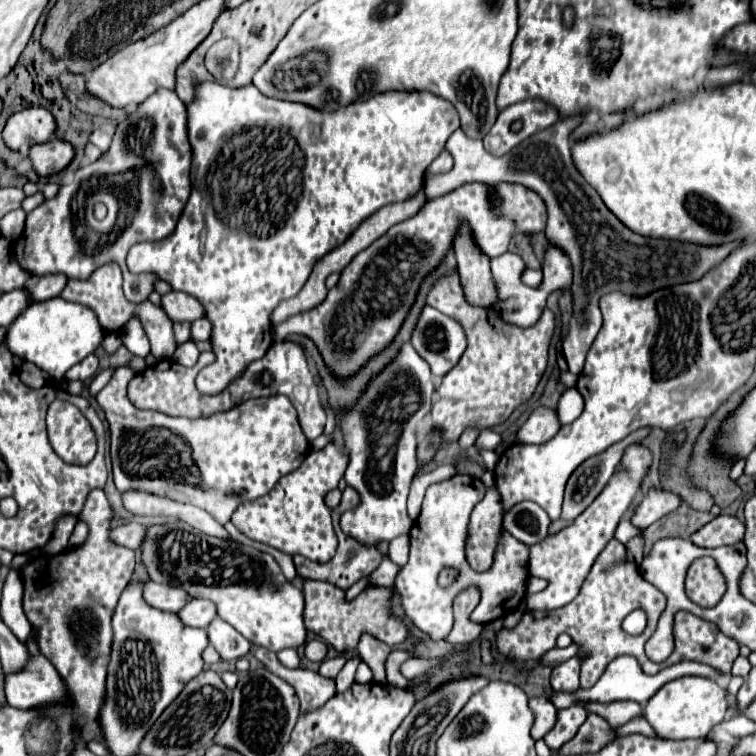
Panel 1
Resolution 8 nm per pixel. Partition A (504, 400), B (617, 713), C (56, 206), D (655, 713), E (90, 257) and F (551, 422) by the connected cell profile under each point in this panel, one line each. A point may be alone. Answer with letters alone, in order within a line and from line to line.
A
B
C E
D
F

